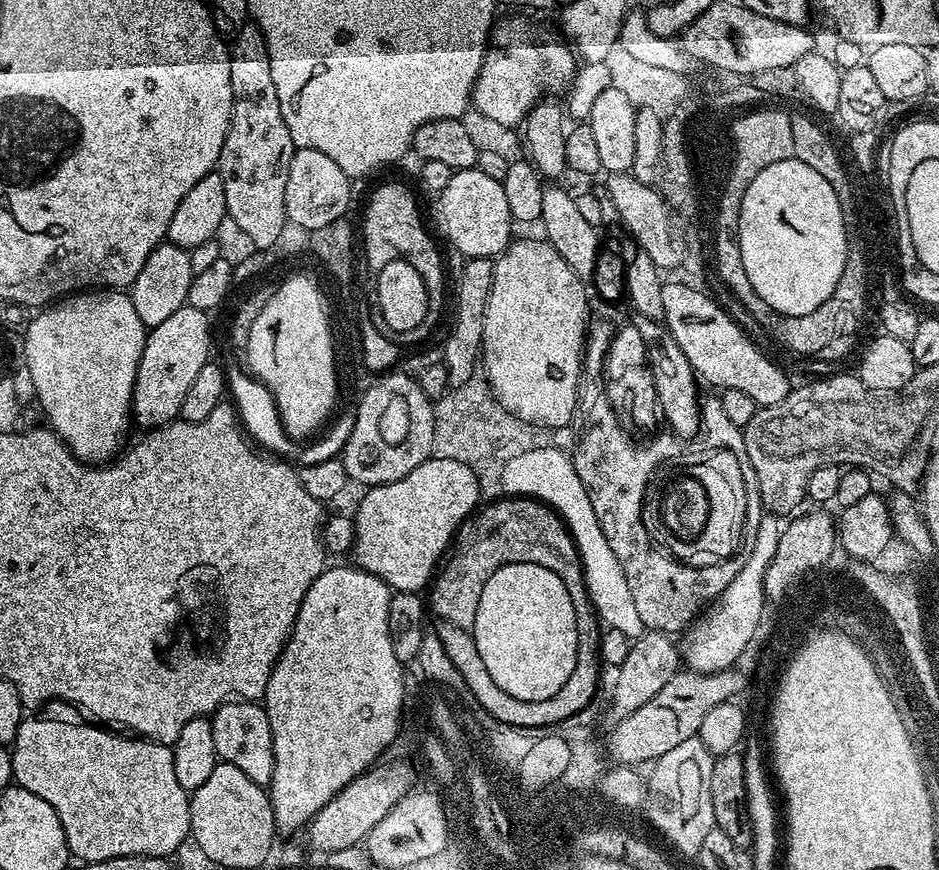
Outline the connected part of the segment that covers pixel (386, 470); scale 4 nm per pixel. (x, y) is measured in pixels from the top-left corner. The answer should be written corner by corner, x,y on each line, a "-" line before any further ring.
400,371
383,375
362,400
355,435
342,453
349,481
357,480
363,486
398,482
430,457
431,450
424,437
431,433
429,407
433,401
420,389
416,378

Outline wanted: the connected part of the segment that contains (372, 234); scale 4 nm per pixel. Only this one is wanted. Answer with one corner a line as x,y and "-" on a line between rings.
380,184
373,190
372,197
364,208
364,256
372,270
378,270
395,260
410,262
410,266
414,266
414,270
422,274
422,282
426,282
432,304
436,304
436,300
446,300
440,252
436,249
431,234
424,229
420,208
406,185

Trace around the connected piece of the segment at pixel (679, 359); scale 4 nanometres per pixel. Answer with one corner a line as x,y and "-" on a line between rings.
637,315
632,323
646,343
647,360
652,367
652,378
655,384
655,399
659,402
667,422
665,425
681,439
688,440
701,429
702,402
700,397
698,398
698,377
690,366
689,359
682,353
682,348
678,346
663,323
642,315

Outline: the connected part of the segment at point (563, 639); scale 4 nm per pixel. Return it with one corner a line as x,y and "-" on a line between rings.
507,564
490,574
490,582
486,582
480,595
478,614
470,633
487,673
499,688
506,690
510,698
542,702
558,694
558,690
566,686
566,678
574,674
578,642
582,639
582,632
576,624
579,623
574,614
574,602
557,569
546,564

